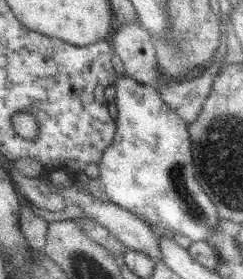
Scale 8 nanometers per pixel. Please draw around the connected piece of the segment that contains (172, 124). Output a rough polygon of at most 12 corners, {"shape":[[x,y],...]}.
{"shape":[[119,75],[101,190],[149,226],[219,228],[186,123]]}

